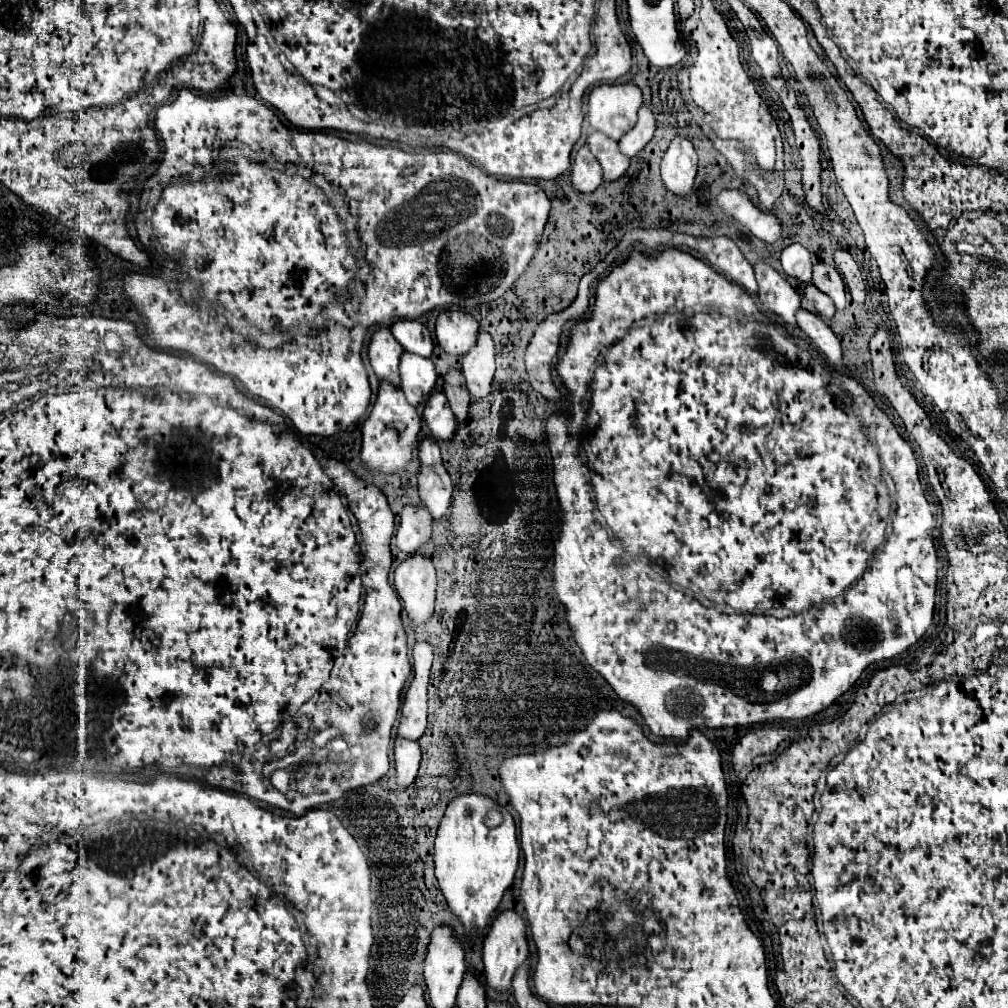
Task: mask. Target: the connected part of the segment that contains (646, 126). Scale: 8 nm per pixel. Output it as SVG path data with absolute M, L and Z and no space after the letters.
M642 104L642 108L638 110L638 122L636 122L636 126L620 138L620 150L626 156L630 156L630 158L636 156L652 140L654 130L656 130L654 114L652 114L652 110L646 104Z

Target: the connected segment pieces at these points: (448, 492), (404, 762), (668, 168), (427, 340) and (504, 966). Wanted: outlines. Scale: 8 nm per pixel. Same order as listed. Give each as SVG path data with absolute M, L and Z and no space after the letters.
M444 464L420 466L418 490L420 490L420 500L432 512L434 520L442 518L452 498L452 482Z
M396 738L396 742L394 742L394 760L396 760L396 784L400 788L408 788L418 776L420 744L416 740Z
M676 136L670 142L670 148L666 150L660 166L666 188L678 196L688 194L694 184L696 162L698 158L692 142L686 136Z
M396 320L390 330L404 350L430 358L434 344L432 344L430 330L424 324L420 324L418 320Z
M502 910L490 926L490 932L484 938L484 974L486 982L494 990L510 990L512 976L516 968L528 958L528 934L526 922L516 910Z

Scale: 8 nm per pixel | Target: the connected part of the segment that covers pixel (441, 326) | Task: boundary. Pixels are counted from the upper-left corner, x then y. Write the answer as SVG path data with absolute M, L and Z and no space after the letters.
M460 308L440 310L436 320L436 338L440 346L452 354L462 356L466 354L478 334L478 320L468 312Z

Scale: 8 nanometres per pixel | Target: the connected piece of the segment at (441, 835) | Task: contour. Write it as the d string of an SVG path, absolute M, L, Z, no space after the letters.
M470 792L458 794L440 820L434 844L438 886L470 934L484 930L492 912L498 908L504 890L512 884L518 866L520 846L514 818L490 796Z

